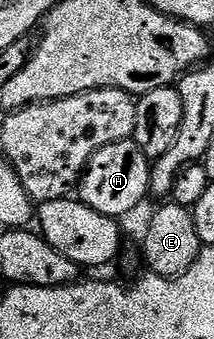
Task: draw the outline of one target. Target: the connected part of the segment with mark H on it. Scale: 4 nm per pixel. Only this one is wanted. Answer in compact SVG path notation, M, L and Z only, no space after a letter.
M134 140L126 142L110 142L101 147L89 160L87 170L77 187L77 197L93 212L101 212L105 216L119 220L122 214L135 210L151 194L152 159L137 148Z

